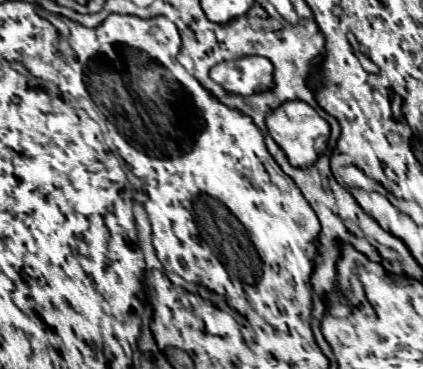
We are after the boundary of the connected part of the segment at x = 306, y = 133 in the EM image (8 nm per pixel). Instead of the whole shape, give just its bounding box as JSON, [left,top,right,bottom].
[267,101,329,167]

